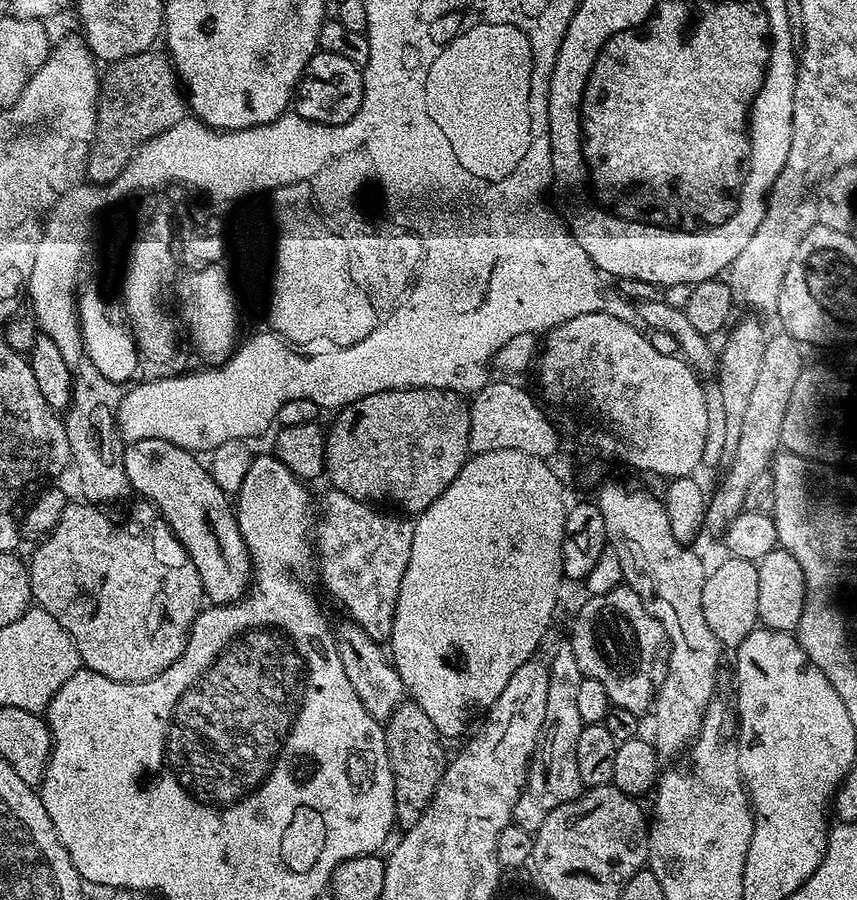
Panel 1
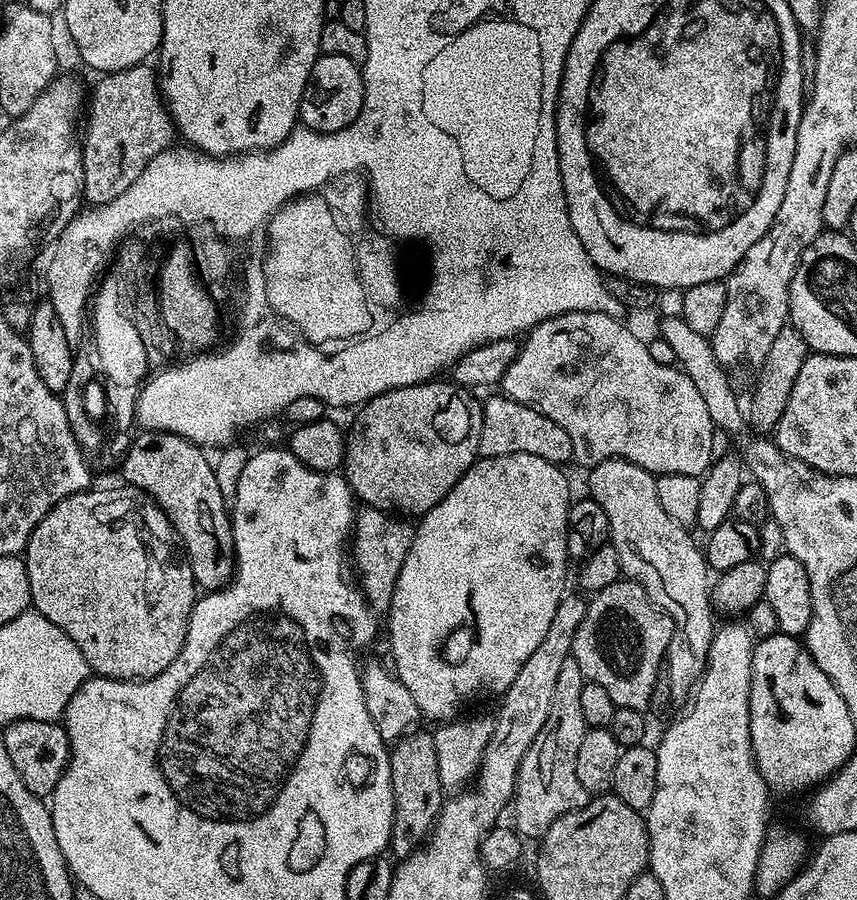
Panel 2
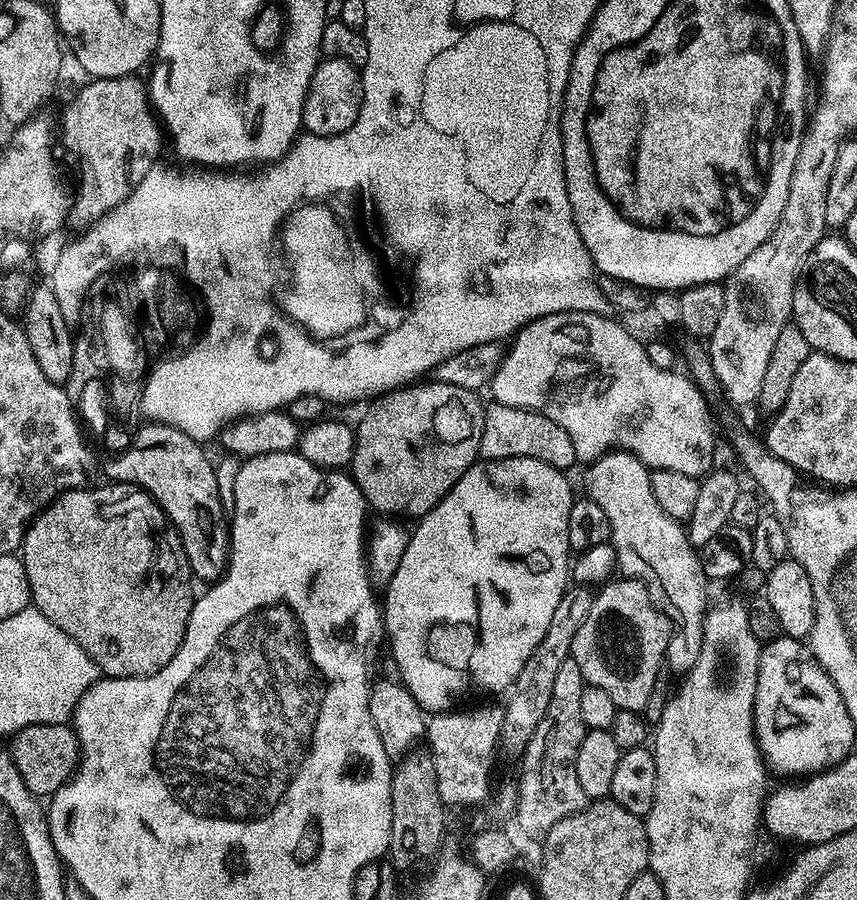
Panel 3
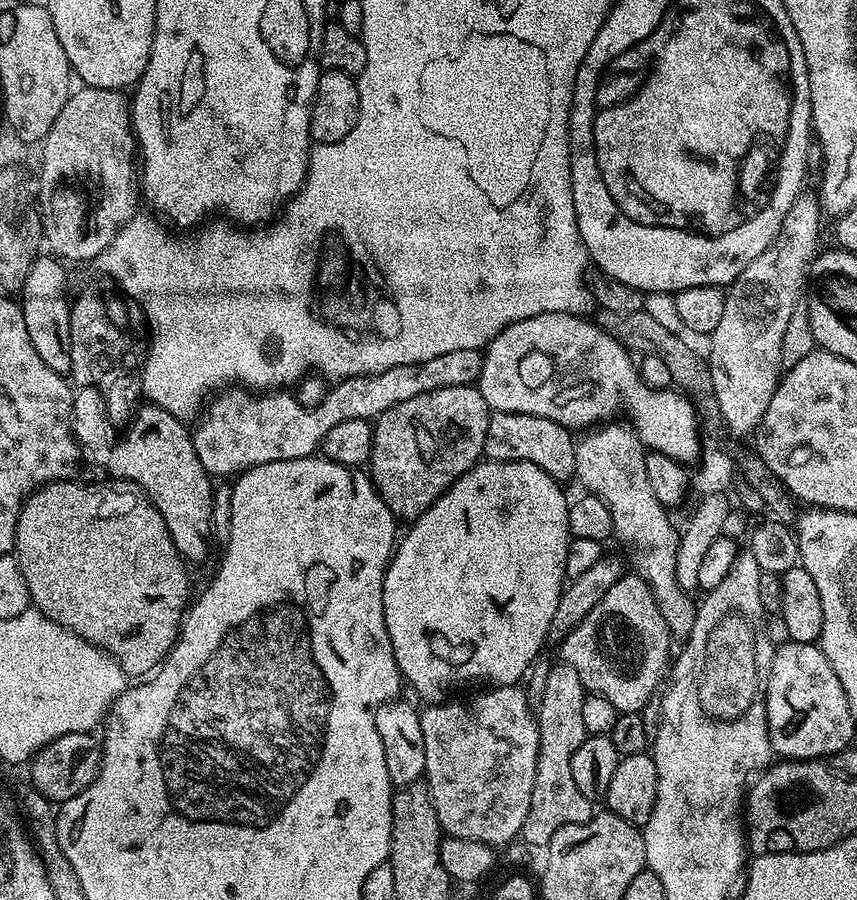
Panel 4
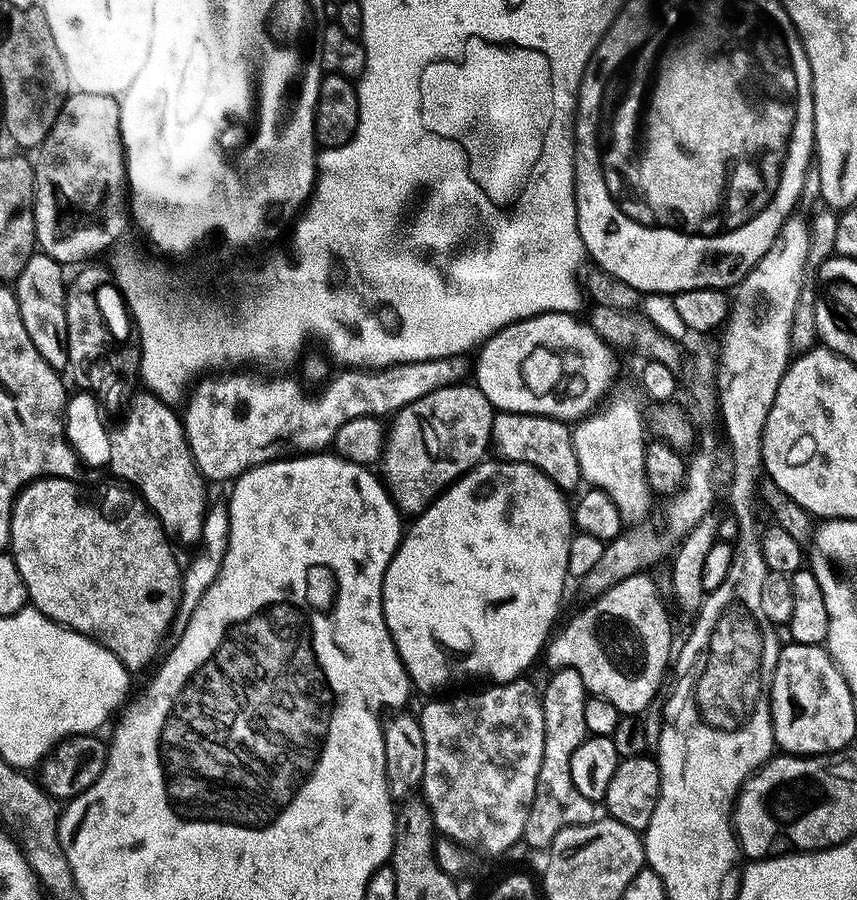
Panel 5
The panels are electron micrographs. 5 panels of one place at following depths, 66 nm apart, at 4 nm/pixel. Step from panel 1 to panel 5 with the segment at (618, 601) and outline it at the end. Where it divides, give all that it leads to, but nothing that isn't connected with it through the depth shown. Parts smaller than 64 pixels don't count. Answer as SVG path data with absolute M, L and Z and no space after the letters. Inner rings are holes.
M648 574L631 576L618 582L618 586L610 586L610 590L588 602L581 612L574 613L565 624L563 621L546 645L549 669L578 670L588 693L606 698L606 702L614 702L622 714L640 714L650 706L651 700L662 690L663 684L660 683L668 672L668 659L674 656L672 620L660 597L659 586L650 577Z

